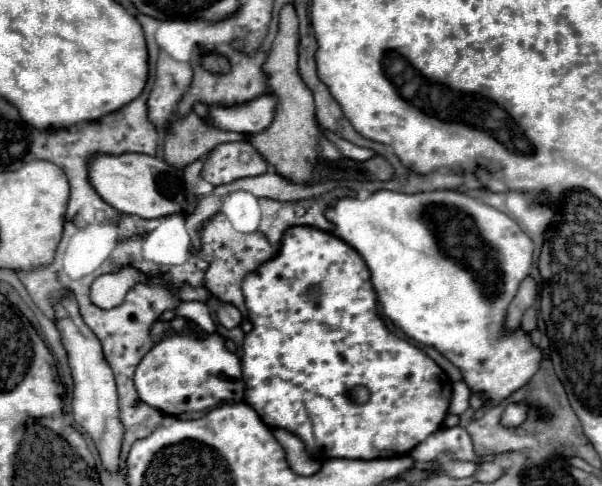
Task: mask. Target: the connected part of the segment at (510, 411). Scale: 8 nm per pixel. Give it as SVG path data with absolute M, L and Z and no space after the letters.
M510 403L510 407L506 407L506 411L502 413L502 425L518 427L518 423L522 423L524 417L526 417L526 407L522 407L522 403Z

